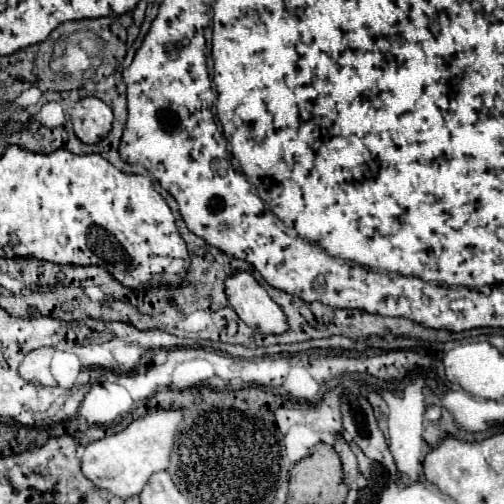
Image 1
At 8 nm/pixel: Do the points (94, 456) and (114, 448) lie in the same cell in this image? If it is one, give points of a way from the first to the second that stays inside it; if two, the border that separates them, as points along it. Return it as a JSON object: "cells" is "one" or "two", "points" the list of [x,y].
{"cells":"one","points":[[104,450]]}

